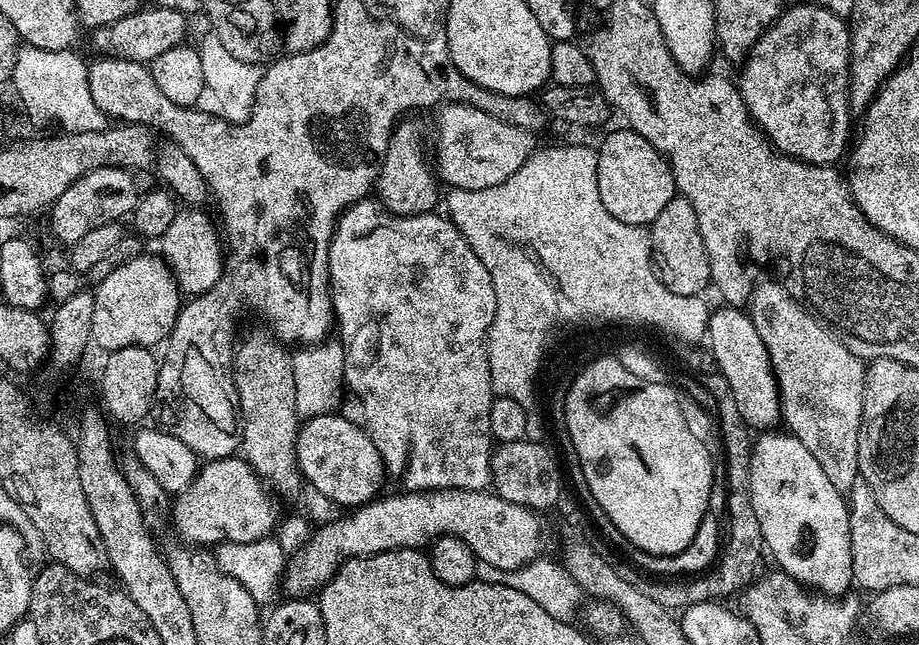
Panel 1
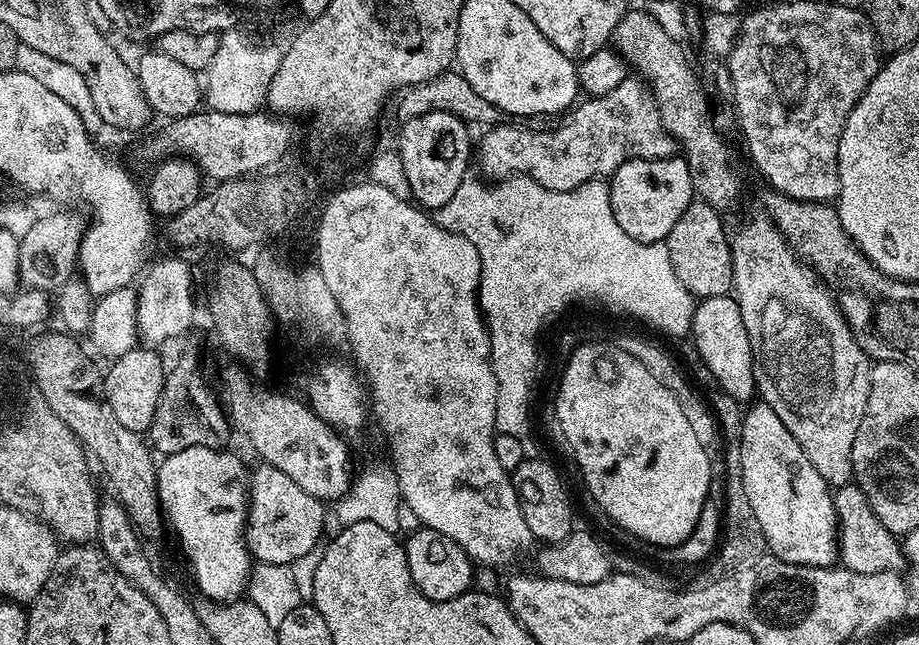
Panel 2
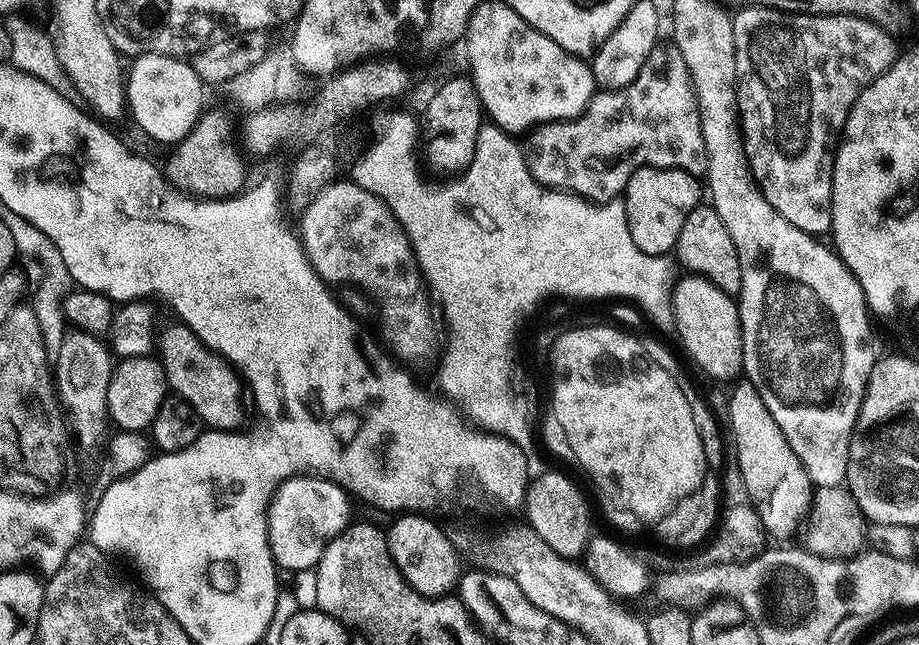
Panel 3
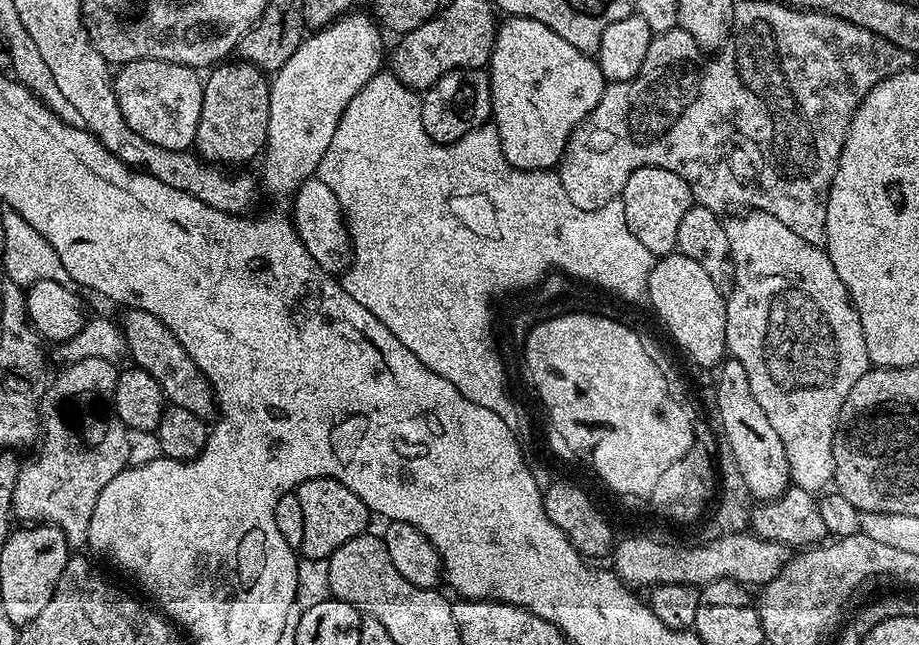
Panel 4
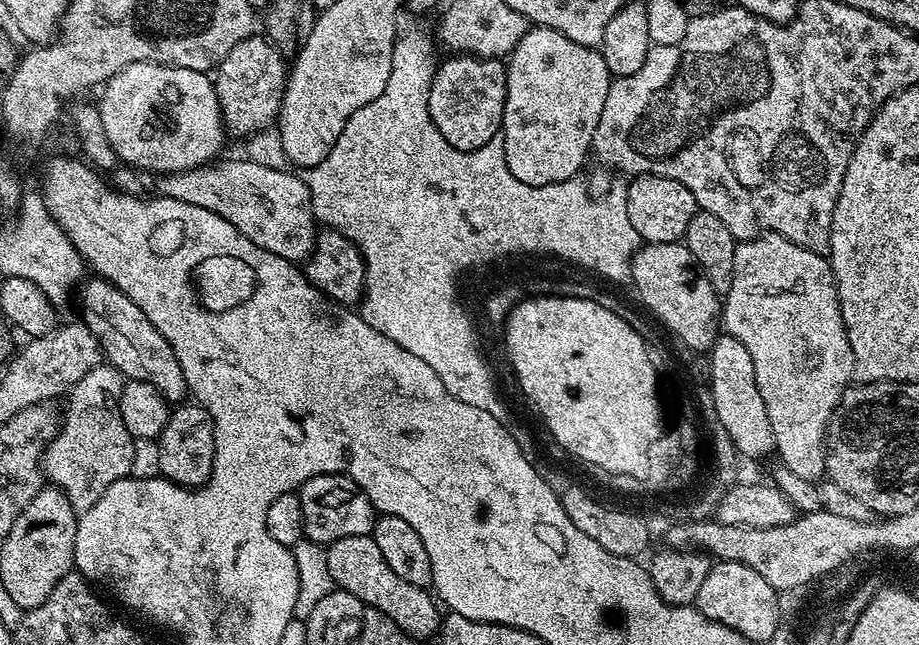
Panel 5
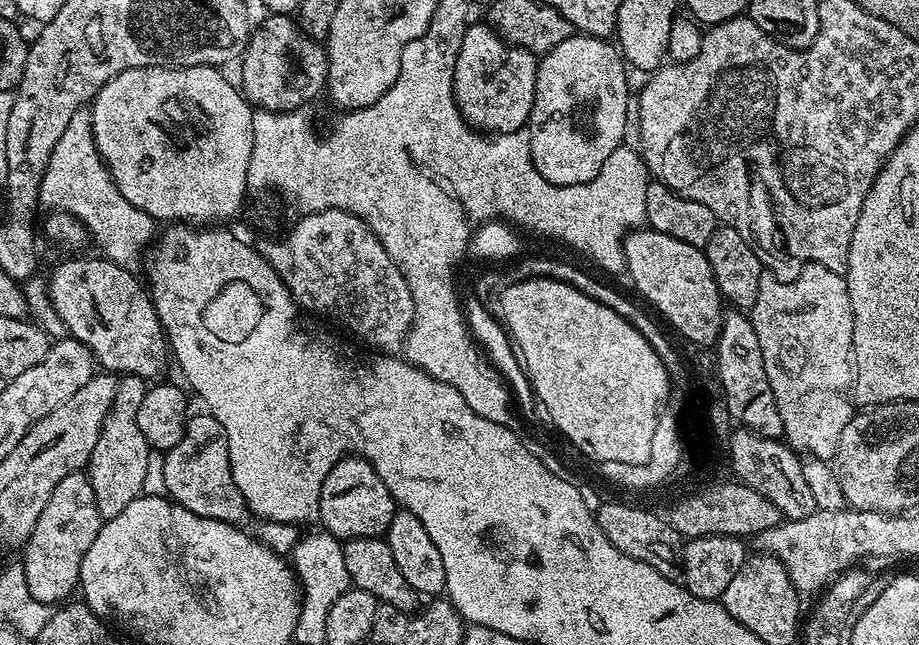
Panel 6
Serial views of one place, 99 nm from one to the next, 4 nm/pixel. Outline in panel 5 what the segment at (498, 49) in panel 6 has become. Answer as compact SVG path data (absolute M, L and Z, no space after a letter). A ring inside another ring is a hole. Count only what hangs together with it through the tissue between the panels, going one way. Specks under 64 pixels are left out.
M463 54L453 55L439 65L436 77L432 79L432 89L428 99L428 108L432 111L432 120L437 129L447 140L455 144L464 143L469 140L470 134L474 133L478 126L476 120L503 121L504 107L508 97L508 69L503 59L483 60L480 56L465 56Z

